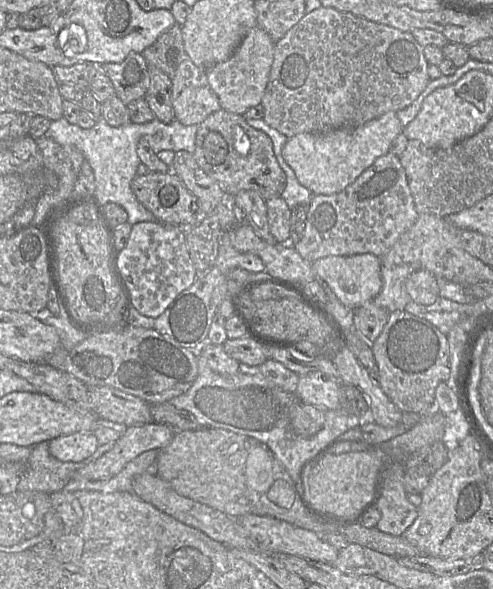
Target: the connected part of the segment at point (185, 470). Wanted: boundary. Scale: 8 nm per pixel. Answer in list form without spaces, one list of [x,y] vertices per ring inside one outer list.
[[[213,427],[176,431],[172,441],[159,450],[154,472],[179,495],[217,509],[233,518],[245,514],[270,516],[318,534],[340,533],[348,543],[357,543],[393,557],[426,555],[420,554],[420,551],[402,535],[393,536],[376,527],[367,528],[359,521],[340,524],[318,517],[307,509],[297,489],[290,508],[279,506],[270,500],[269,489],[285,483],[296,488],[296,484],[268,447],[247,435]]]

